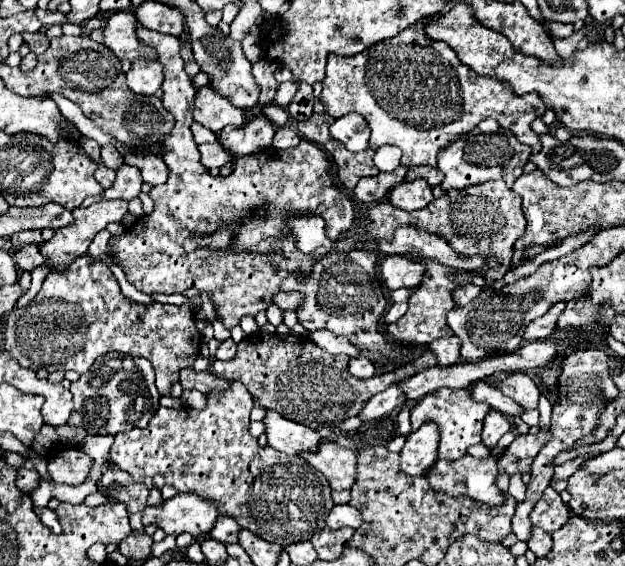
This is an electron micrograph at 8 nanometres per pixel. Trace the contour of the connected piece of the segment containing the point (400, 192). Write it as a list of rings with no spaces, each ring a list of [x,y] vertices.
[[[424,179],[416,181],[402,181],[390,191],[388,201],[404,211],[422,209],[432,201],[432,187]]]

